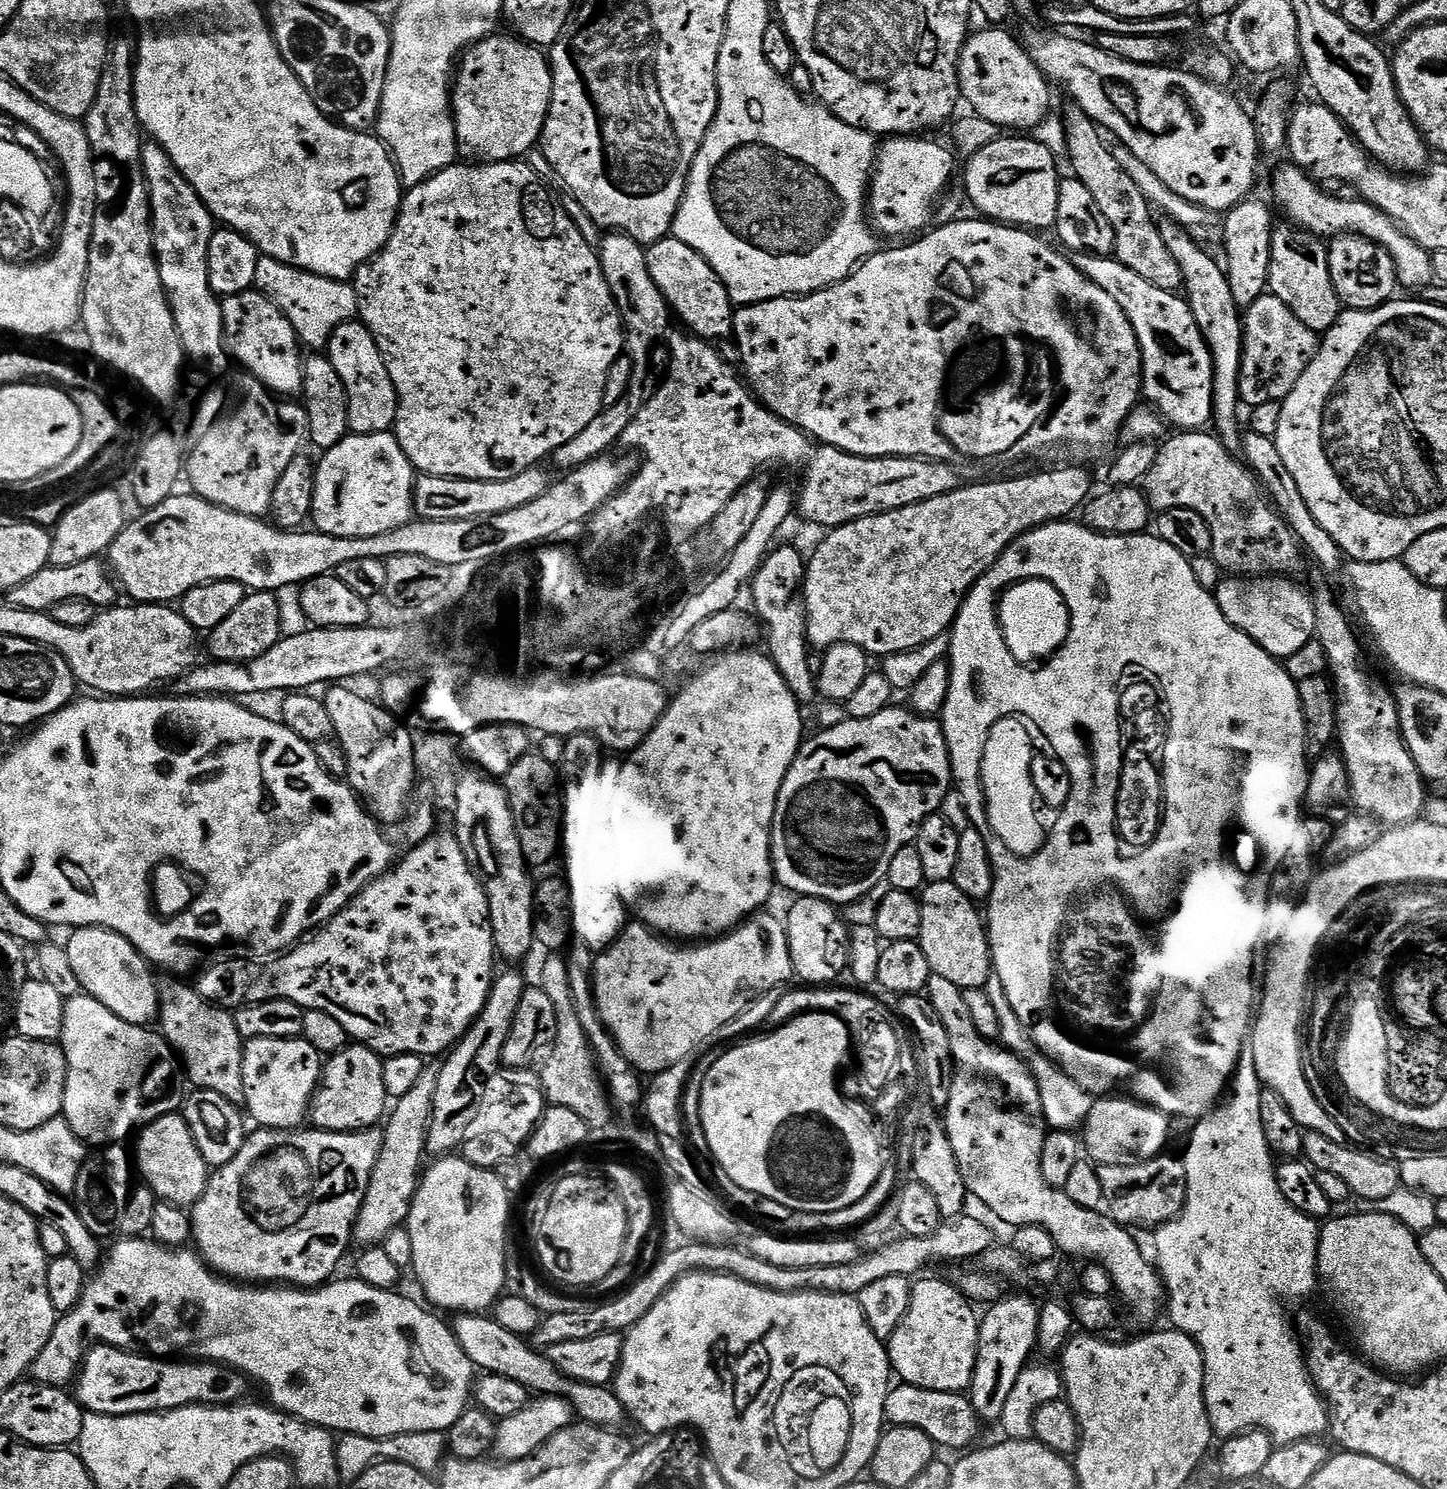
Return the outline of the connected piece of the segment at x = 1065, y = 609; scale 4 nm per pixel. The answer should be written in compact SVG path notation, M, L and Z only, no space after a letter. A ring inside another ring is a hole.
M1024 580L1012 585L1001 595L998 611L1007 648L1020 663L1032 664L1051 656L1068 637L1069 607L1048 580Z

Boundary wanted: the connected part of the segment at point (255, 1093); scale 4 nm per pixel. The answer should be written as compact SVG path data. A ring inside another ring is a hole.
M258 1038L249 1040L244 1045L242 1058L242 1078L244 1079L244 1104L249 1117L257 1120L260 1128L273 1128L278 1132L290 1132L301 1127L300 1124L310 1112L312 1096L322 1075L322 1053L309 1040L293 1038Z

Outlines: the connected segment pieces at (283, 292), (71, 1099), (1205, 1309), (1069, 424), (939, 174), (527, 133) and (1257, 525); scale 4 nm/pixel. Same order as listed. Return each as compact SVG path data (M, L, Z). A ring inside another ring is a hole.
M261 255L258 262L254 288L276 303L296 332L297 341L305 349L310 348L308 350L327 349L334 330L349 323L358 312L356 289L351 283L303 272L301 268L292 268L266 255Z
M81 994L65 999L64 1029L59 1043L68 1063L68 1077L62 1115L79 1140L89 1145L100 1144L96 1146L124 1142L128 1135L131 1137L145 1124L173 1115L181 1107L182 1092L180 1096L180 1080L176 1077L178 1057L163 1035L159 1031L151 1032L152 1030L151 1027L131 1024L118 1018L93 996Z
M1245 1046L1240 1051L1240 1060L1236 1063L1230 1083L1226 1088L1226 1095L1222 1102L1217 1103L1207 1116L1195 1125L1188 1145L1182 1151L1182 1159L1186 1166L1186 1202L1184 1209L1175 1216L1169 1224L1162 1224L1155 1229L1156 1256L1154 1264L1158 1269L1161 1280L1164 1281L1166 1293L1166 1316L1172 1319L1171 1327L1178 1332L1184 1332L1195 1342L1202 1352L1204 1359L1204 1401L1208 1411L1208 1420L1212 1423L1212 1431L1217 1437L1227 1438L1239 1436L1242 1432L1259 1430L1265 1432L1273 1442L1283 1446L1293 1444L1299 1440L1314 1440L1324 1435L1330 1428L1330 1409L1323 1396L1316 1391L1308 1375L1308 1366L1302 1355L1302 1344L1292 1337L1292 1328L1288 1325L1288 1316L1284 1313L1284 1304L1280 1296L1289 1296L1292 1300L1300 1300L1318 1288L1318 1273L1316 1259L1318 1258L1318 1242L1320 1241L1321 1225L1311 1216L1302 1214L1286 1202L1282 1190L1278 1190L1276 1164L1270 1146L1266 1142L1266 1134L1262 1130L1262 1094L1265 1087L1258 1078L1258 1070L1254 1066L1254 1050Z
M987 218L975 219L952 220L941 228L925 231L911 242L901 243L904 244L901 248L878 250L845 280L806 296L783 296L737 307L732 321L734 341L744 348L746 355L752 356L751 387L764 407L775 416L781 416L787 424L799 428L813 441L849 452L852 456L919 456L948 462L957 452L968 460L992 460L995 456L1008 455L1020 460L1023 456L1036 456L1055 444L1100 448L1115 432L1117 435L1124 419L1142 396L1140 347L1134 326L1130 326L1122 306L1118 306L1102 286L1086 279L1063 251L1055 252L1046 241L1039 240L1035 231L998 224ZM1064 304L1072 308L1092 308L1092 316L1096 319L1092 344L1076 333L1071 318L1064 313Z
M920 134L893 136L879 145L868 189L866 212L871 227L881 237L912 238L923 233L933 223L932 207L936 199L938 204L945 195L944 187L952 180L956 160L951 150L936 140L924 139L928 138Z
M493 34L479 40L461 55L454 72L452 117L456 123L456 143L465 157L476 162L516 162L541 143L548 107L552 101L552 66L539 47L515 35Z
M1180 430L1172 435L1176 436L1169 435L1159 445L1154 466L1142 482L1148 505L1156 512L1185 508L1202 514L1212 535L1210 554L1218 567L1233 577L1292 574L1302 557L1301 542L1276 511L1260 481L1211 431Z

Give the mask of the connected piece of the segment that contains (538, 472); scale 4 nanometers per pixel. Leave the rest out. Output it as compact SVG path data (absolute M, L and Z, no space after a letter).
M543 467L527 468L509 480L455 480L445 476L421 475L416 481L414 493L414 512L421 520L461 520L462 518L478 518L479 516L497 516L510 510L518 510L518 506L526 506L534 502L548 489L550 477L543 472Z

